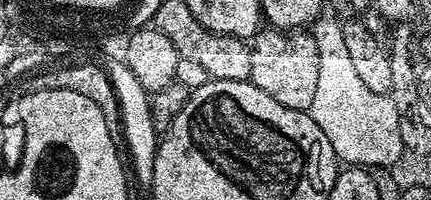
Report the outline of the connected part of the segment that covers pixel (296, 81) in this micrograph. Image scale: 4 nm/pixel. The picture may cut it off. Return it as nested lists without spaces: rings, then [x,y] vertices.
[[[258,29],[250,42],[250,80],[258,88],[262,88],[266,96],[274,96],[278,104],[308,112],[318,85],[318,44],[311,33],[298,33],[302,34],[283,34],[280,30]]]

